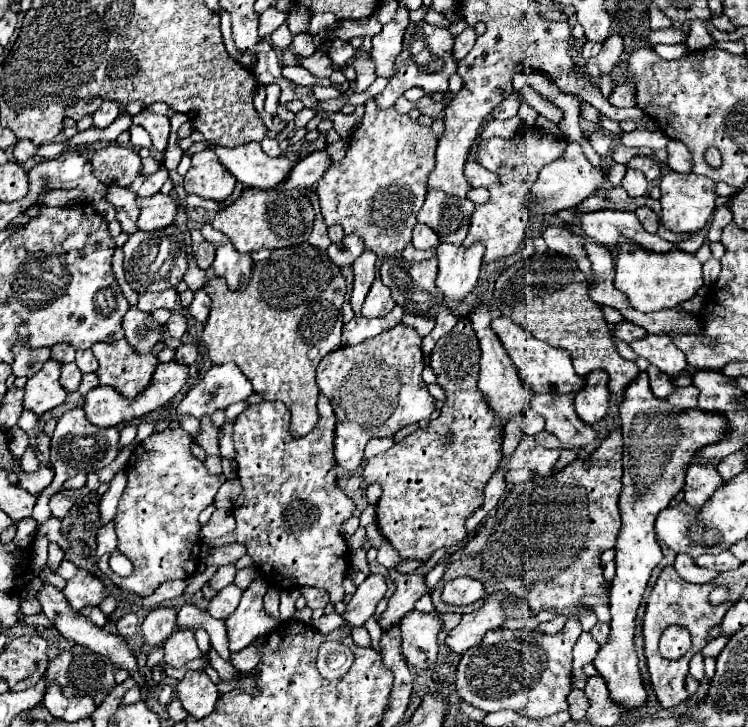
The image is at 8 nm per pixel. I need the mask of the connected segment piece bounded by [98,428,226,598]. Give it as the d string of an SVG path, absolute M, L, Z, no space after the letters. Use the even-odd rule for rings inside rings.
M166 428L162 432L154 432L150 438L146 438L140 446L140 456L138 452L132 450L132 456L128 460L126 466L126 474L128 474L128 484L126 490L120 498L118 510L116 510L116 536L118 536L118 550L134 564L134 572L126 578L114 574L110 570L110 554L100 556L98 560L98 568L122 590L132 592L136 596L150 596L162 582L168 580L184 580L190 578L196 572L198 560L200 560L200 522L198 516L200 512L212 504L214 494L218 492L218 488L224 484L224 476L212 474L206 470L206 466L196 460L190 452L190 434L184 432L182 428Z

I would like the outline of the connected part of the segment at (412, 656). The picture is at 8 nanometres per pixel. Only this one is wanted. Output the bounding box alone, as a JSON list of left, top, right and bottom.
[400,610,442,668]

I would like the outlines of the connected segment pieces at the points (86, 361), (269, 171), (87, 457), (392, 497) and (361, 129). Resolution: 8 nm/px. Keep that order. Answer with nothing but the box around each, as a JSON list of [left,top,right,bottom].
[[76,350,98,374],[214,142,300,190],[32,408,120,524],[364,318,502,562],[316,98,438,258]]

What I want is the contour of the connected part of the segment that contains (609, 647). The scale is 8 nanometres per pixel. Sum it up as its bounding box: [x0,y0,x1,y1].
[594,372,728,710]

